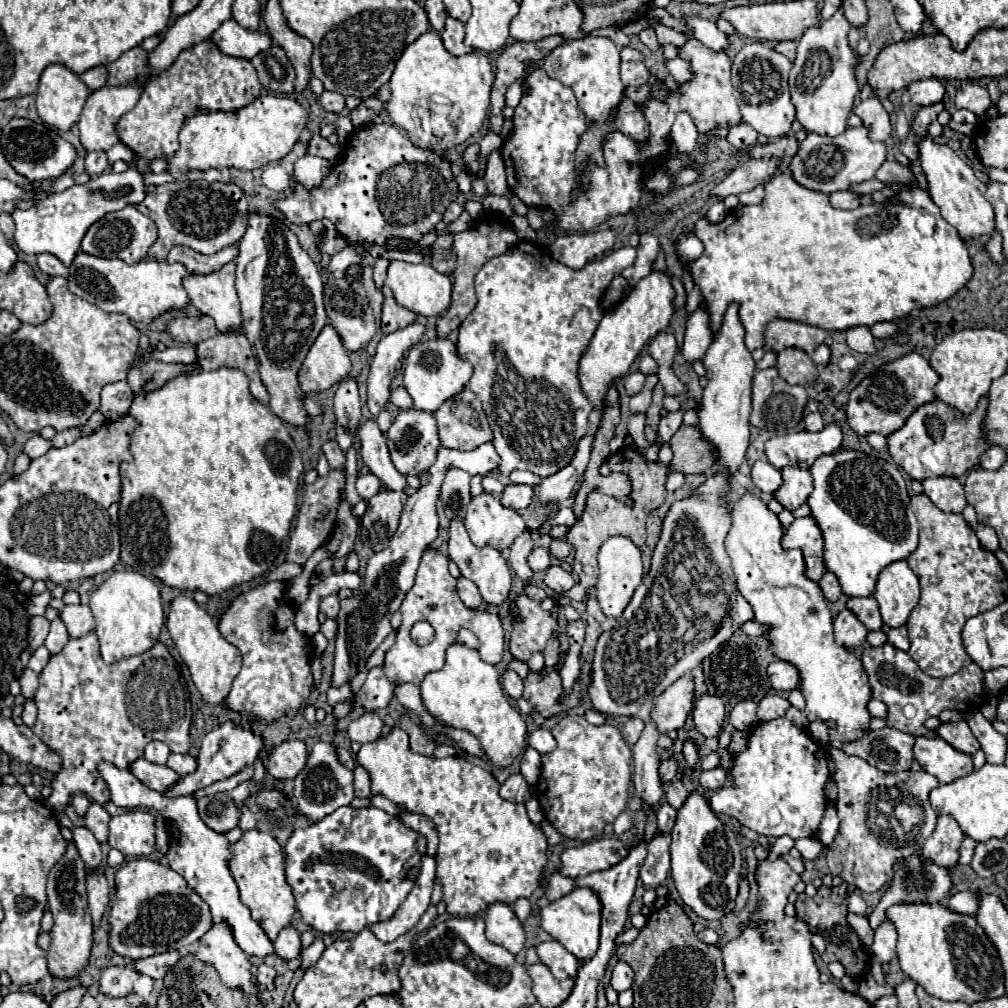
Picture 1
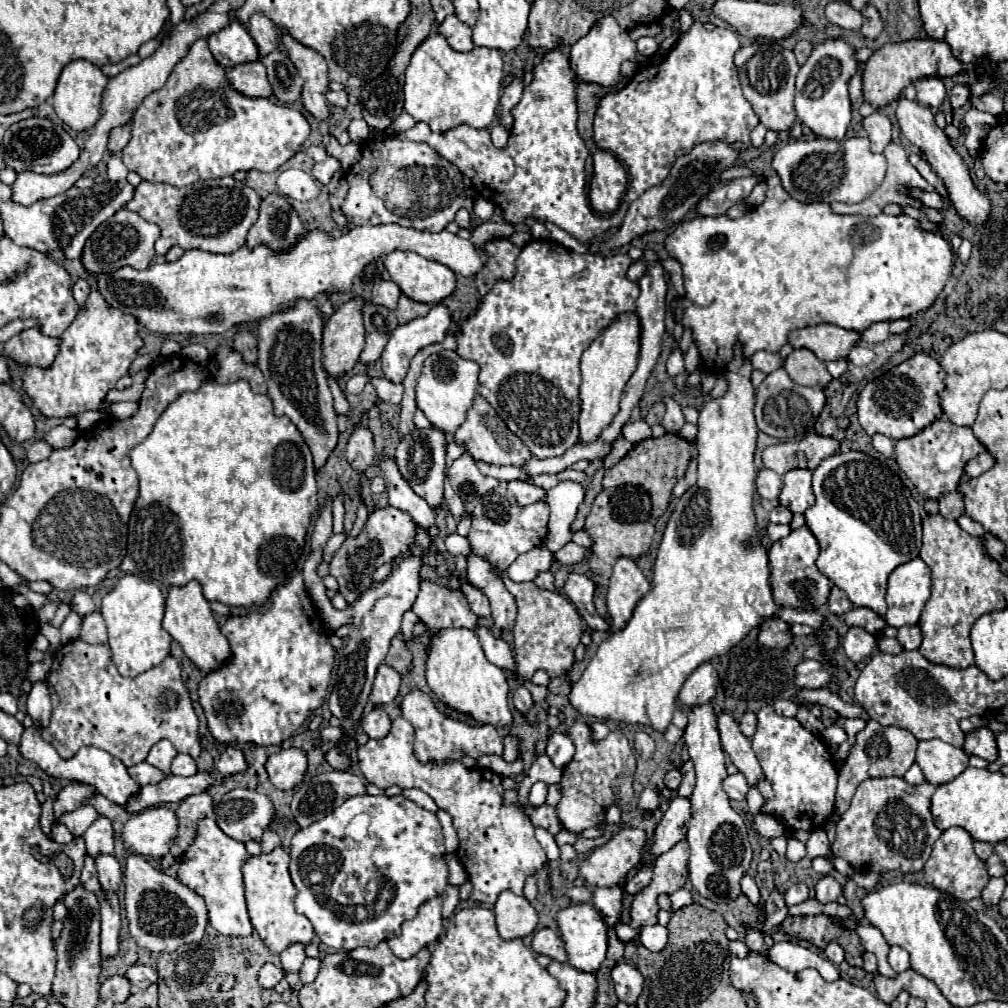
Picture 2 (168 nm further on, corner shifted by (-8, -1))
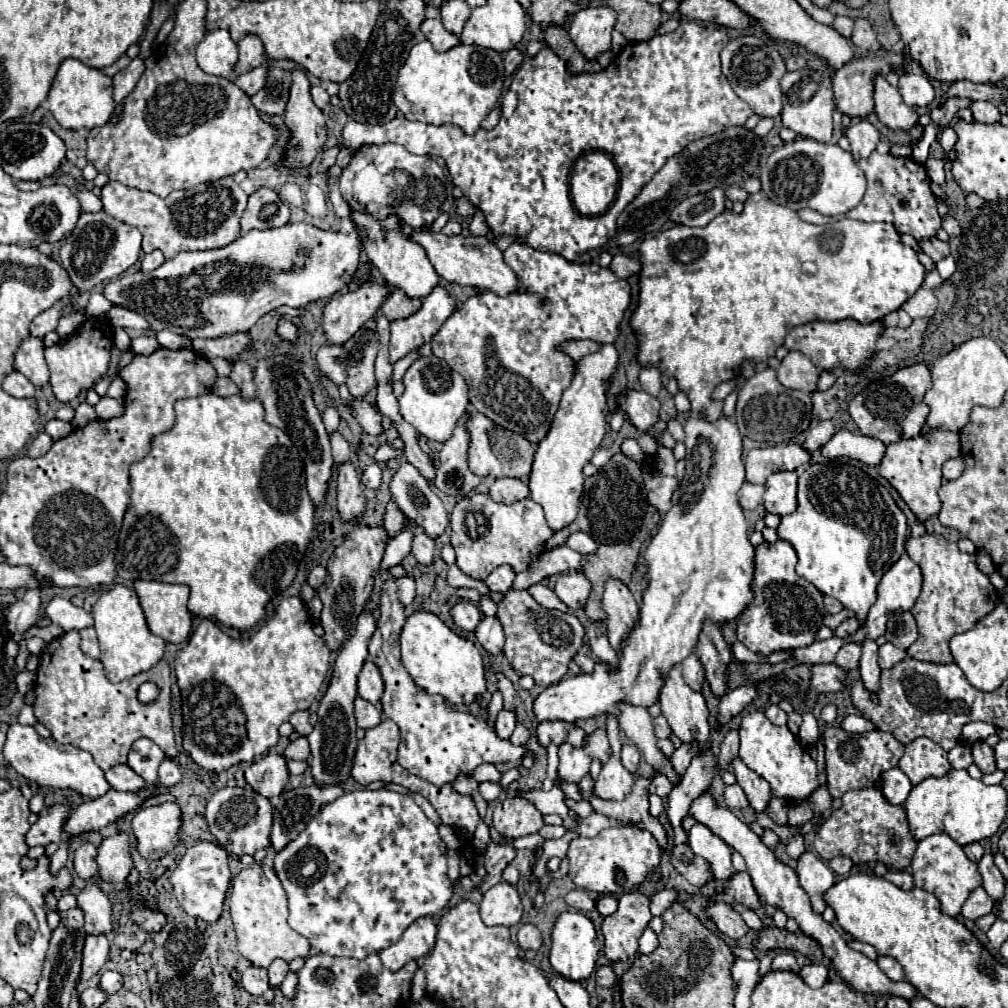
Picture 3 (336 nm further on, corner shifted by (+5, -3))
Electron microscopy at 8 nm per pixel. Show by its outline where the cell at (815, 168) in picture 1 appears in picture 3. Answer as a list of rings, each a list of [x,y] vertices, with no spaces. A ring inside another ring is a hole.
[[[805,137],[777,147],[761,167],[759,179],[767,197],[777,205],[789,207],[793,211],[809,207],[823,215],[847,213],[863,199],[867,187],[863,171],[857,167],[851,153],[843,151],[839,145],[819,143]]]

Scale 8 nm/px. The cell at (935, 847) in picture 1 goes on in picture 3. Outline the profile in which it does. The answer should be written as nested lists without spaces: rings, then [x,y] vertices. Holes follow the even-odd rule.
[[[945,833],[931,835],[917,843],[917,851],[911,863],[911,873],[915,877],[915,887],[933,893],[941,903],[941,911],[951,917],[957,917],[961,913],[961,907],[969,897],[969,893],[983,883],[977,863],[969,861],[967,855],[963,853],[963,847]]]

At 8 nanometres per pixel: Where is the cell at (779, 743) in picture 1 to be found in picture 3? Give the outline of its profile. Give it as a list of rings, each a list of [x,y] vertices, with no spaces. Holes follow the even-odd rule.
[[[761,711],[747,713],[739,725],[739,759],[759,773],[763,779],[767,779],[773,787],[775,797],[805,801],[809,795],[819,787],[817,783],[817,765],[809,757],[809,753],[797,743],[795,735],[789,731],[789,727],[779,727],[767,721],[767,717]]]

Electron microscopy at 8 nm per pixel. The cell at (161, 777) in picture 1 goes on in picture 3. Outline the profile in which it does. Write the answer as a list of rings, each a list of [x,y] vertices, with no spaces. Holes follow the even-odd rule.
[[[115,765],[107,769],[105,779],[115,791],[139,791],[145,787],[145,781],[129,765]]]

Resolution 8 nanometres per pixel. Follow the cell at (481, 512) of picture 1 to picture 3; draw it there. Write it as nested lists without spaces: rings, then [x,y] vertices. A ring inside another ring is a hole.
[[[485,493],[463,497],[449,519],[451,545],[457,553],[457,567],[471,579],[481,579],[501,565],[509,565],[515,573],[521,573],[545,551],[545,541],[555,533],[545,517],[543,509],[531,501],[531,497],[513,505],[495,503]]]

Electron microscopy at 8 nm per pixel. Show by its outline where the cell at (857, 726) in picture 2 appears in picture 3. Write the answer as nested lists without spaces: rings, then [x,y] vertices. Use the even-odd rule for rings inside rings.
[[[849,715],[849,717],[845,717],[843,723],[841,723],[841,727],[845,731],[849,731],[849,733],[865,733],[865,731],[877,729],[869,719],[865,719],[861,715]]]

